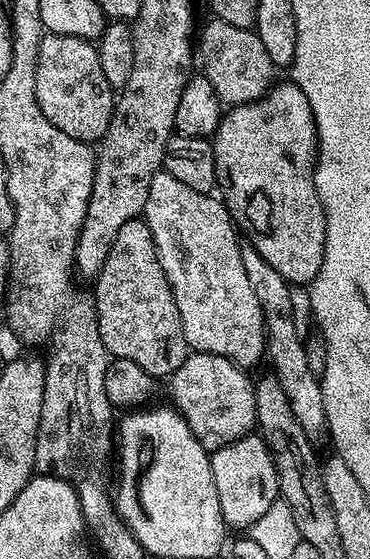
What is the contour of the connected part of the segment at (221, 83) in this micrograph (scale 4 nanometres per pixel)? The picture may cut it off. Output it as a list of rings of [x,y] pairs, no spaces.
[[[209,18],[205,25],[199,28],[199,64],[200,71],[215,86],[215,94],[222,105],[251,104],[260,100],[274,83],[274,64],[263,50],[253,28],[231,26],[231,22],[223,22]]]

